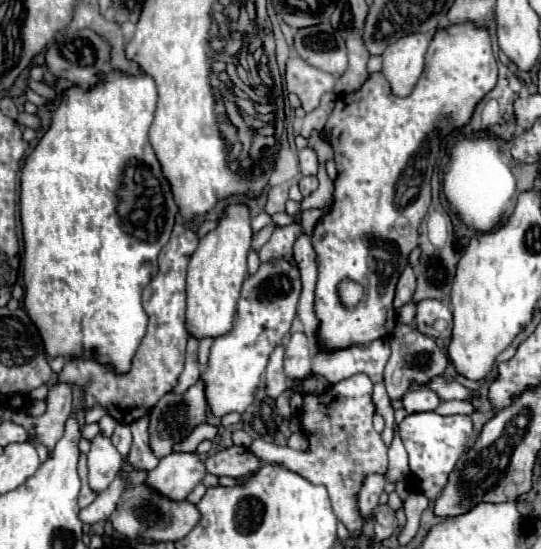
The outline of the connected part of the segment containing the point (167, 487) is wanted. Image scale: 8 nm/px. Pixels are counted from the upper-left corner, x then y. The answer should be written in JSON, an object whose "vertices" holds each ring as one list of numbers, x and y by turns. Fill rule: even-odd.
{"vertices":[[175,452,161,458,157,468,149,472,147,484,167,498,185,500,191,490,205,478,205,462,195,452]]}

